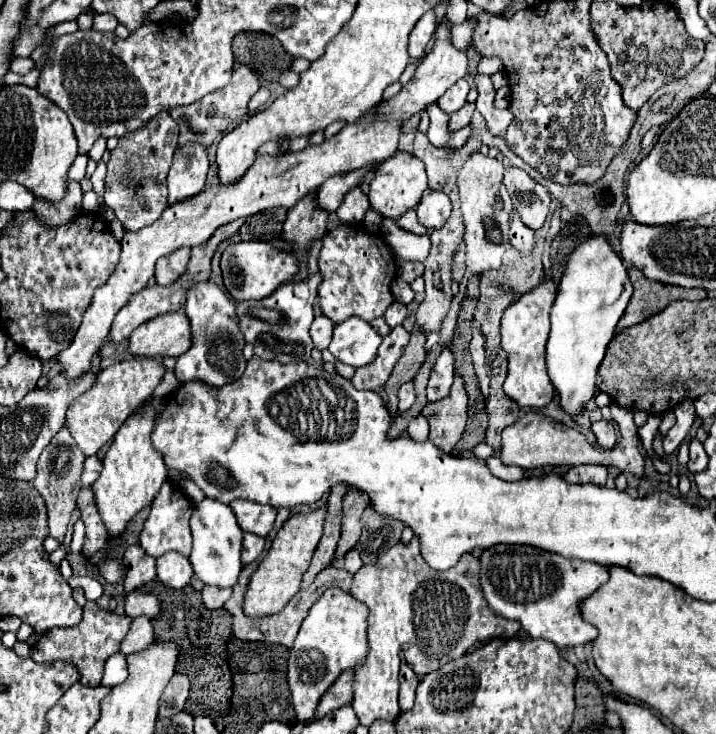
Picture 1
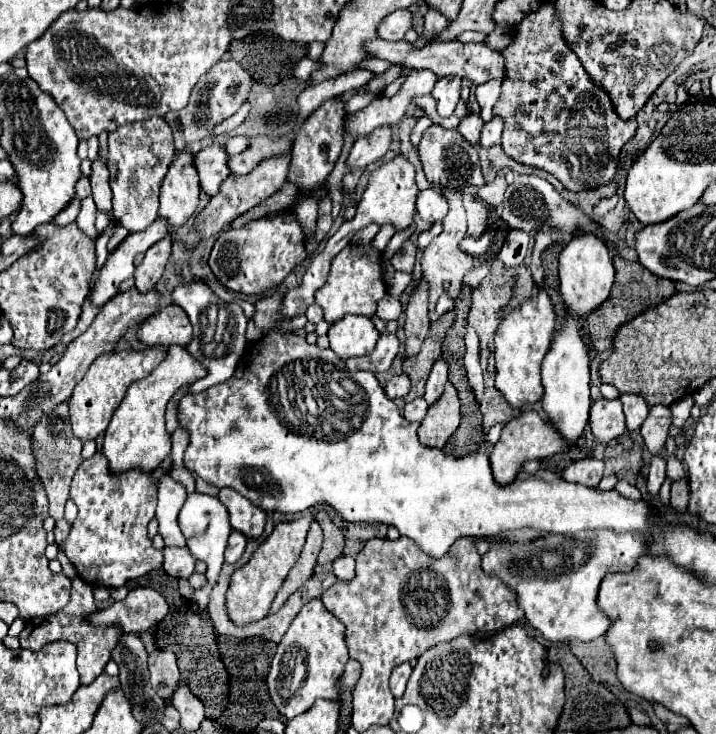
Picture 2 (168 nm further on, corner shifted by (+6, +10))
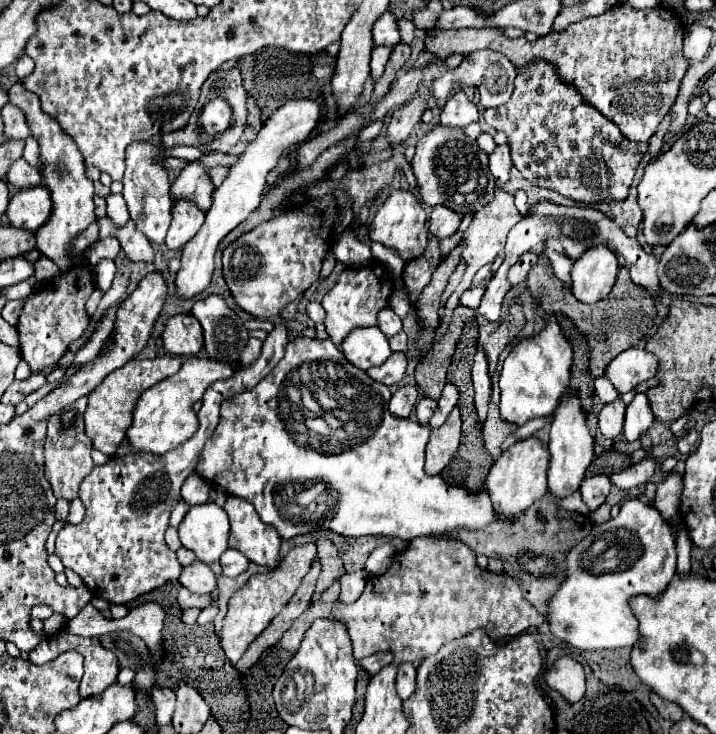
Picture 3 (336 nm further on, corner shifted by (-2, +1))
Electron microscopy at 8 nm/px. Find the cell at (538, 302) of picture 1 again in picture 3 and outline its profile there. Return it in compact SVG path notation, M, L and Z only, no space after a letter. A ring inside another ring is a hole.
M557 321L545 325L539 335L519 343L505 359L499 377L501 387L501 419L515 425L525 425L535 417L553 415L561 397L569 391L573 351Z

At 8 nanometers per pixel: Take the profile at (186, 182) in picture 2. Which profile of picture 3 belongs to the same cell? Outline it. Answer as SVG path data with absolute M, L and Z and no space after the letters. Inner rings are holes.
M177 201L173 207L173 221L167 231L165 243L169 249L181 249L189 239L193 239L203 225L203 211L199 211L189 201Z

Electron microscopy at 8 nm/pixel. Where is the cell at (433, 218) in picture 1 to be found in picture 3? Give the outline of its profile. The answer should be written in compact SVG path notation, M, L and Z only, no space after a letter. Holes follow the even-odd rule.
M437 205L433 207L433 213L431 213L431 221L429 221L429 231L431 235L435 235L437 239L447 239L447 237L453 237L459 223L461 223L463 215L443 207L443 205Z

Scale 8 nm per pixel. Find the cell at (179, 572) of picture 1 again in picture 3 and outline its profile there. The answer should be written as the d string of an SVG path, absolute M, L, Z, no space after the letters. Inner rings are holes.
M195 561L193 565L183 567L179 583L183 587L187 587L189 591L193 591L193 593L211 595L215 591L215 587L217 587L217 577L215 577L215 573L211 571L211 567L207 563Z

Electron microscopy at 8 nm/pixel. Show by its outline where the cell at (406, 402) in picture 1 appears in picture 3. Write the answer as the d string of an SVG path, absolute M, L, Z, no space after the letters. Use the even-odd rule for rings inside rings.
M401 387L393 393L391 397L391 403L389 403L389 411L391 415L399 417L399 419L407 419L411 415L411 411L415 409L417 405L417 399L419 399L419 393L417 393L417 387Z

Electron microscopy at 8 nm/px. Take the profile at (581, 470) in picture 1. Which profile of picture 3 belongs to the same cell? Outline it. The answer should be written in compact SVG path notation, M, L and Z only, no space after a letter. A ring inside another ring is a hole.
M595 475L595 477L587 477L583 479L581 483L581 497L585 501L585 505L595 511L599 505L605 503L607 495L609 495L609 489L611 489L611 481L607 475Z

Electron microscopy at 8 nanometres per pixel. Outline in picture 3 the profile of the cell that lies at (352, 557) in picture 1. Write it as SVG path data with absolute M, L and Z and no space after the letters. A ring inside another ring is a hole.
M355 571L355 573L347 573L341 577L341 595L339 601L341 603L355 603L359 599L359 595L363 593L367 581L367 573L365 571Z

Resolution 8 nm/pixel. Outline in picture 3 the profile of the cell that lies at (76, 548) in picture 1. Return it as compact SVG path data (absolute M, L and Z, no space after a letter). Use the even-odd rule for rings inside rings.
M73 499L73 501L71 501L69 515L67 515L67 521L69 521L69 523L79 523L79 521L83 519L83 515L85 515L85 507L83 507L83 503L81 503L79 499Z

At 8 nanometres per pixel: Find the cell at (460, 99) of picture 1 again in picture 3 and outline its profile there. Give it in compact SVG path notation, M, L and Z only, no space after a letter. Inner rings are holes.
M463 91L453 93L441 113L441 125L451 125L451 127L467 127L469 123L479 121L479 111L477 107L469 101L469 97Z

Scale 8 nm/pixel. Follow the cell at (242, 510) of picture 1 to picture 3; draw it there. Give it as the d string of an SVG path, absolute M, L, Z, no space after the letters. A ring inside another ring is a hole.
M227 497L223 509L227 511L231 523L229 547L237 549L257 565L265 565L269 569L277 567L281 537L275 527L263 523L255 507L245 499Z

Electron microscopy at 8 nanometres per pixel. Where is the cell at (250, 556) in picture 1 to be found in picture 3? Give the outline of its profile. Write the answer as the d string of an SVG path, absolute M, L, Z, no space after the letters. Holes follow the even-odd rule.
M227 549L223 555L221 555L221 567L223 567L223 575L225 577L237 577L241 575L245 569L247 569L247 559L235 551L235 549Z

